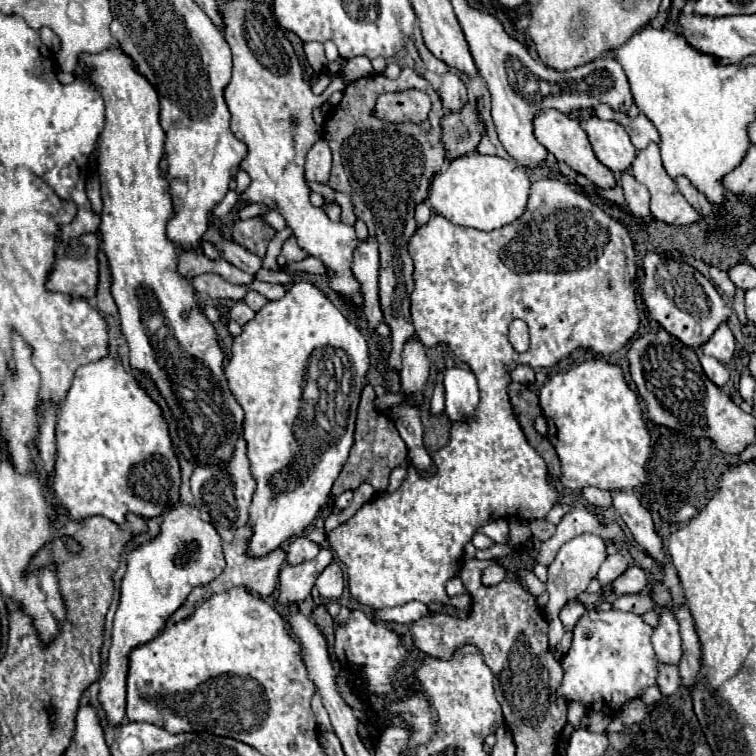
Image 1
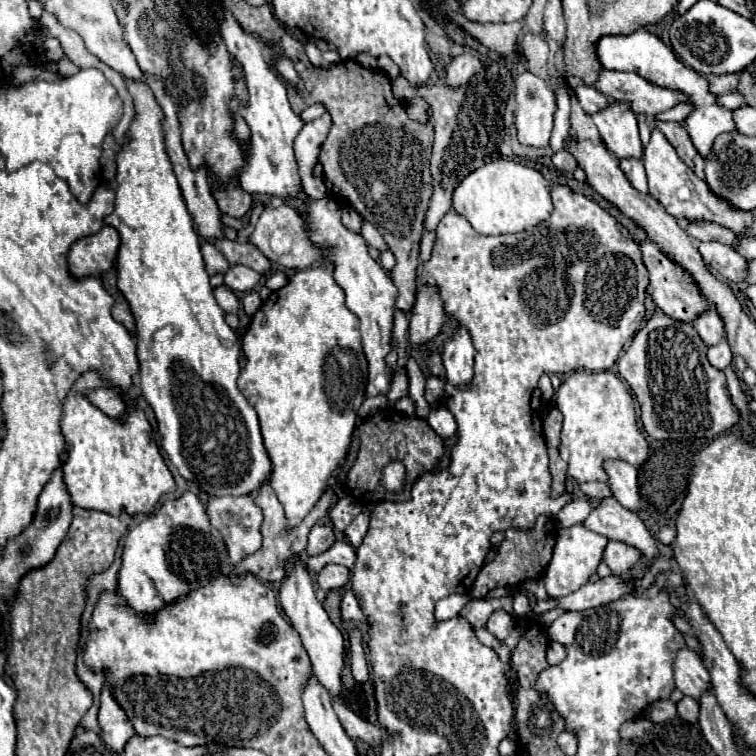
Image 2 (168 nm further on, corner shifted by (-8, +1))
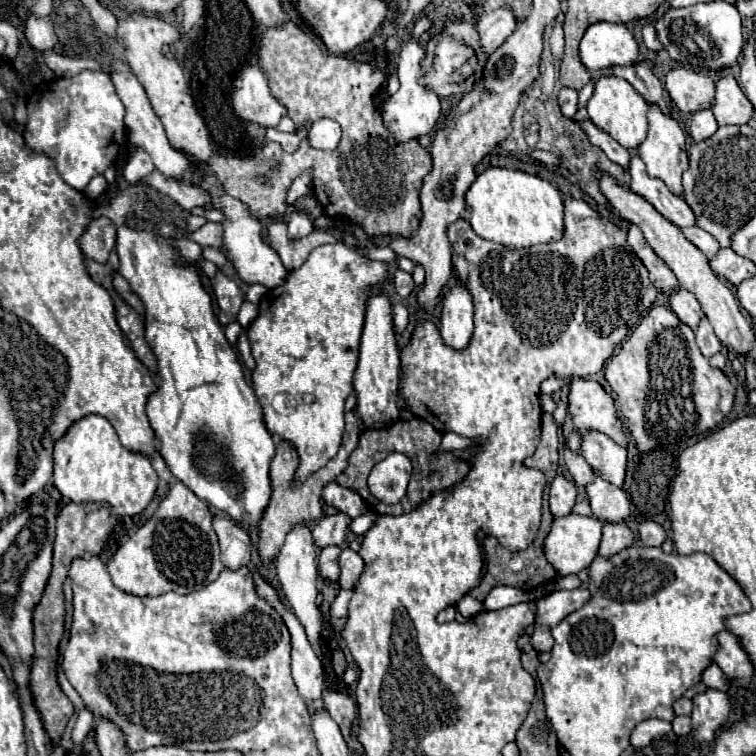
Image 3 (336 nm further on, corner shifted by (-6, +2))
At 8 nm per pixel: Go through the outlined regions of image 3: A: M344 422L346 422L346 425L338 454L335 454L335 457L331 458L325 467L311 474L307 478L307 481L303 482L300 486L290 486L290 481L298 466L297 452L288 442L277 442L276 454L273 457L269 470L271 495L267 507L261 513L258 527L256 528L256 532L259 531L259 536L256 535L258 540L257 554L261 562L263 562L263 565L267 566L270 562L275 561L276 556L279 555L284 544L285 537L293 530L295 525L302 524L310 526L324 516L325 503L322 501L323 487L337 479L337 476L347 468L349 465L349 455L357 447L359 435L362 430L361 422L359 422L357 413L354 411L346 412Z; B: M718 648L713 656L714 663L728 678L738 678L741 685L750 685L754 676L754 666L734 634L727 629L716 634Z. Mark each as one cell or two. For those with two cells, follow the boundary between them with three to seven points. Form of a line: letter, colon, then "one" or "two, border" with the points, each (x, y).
A: one
B: one

